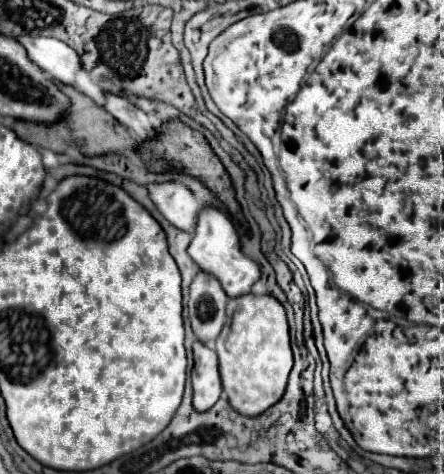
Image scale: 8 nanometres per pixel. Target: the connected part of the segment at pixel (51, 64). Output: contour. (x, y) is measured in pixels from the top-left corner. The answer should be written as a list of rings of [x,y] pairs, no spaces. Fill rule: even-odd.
[[[18,37],[20,45],[26,49],[26,55],[32,63],[36,63],[44,73],[60,83],[74,83],[74,73],[82,67],[76,51],[52,37]]]

